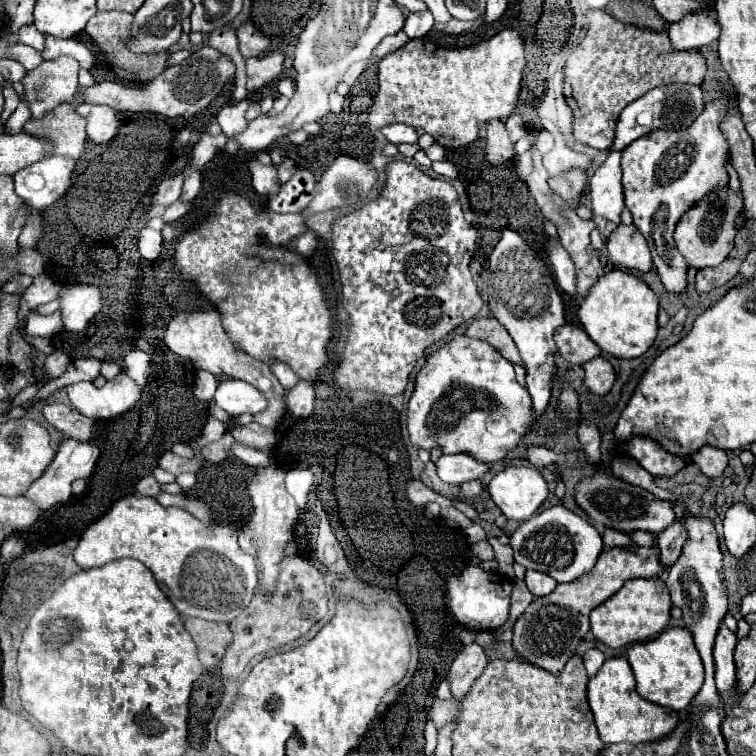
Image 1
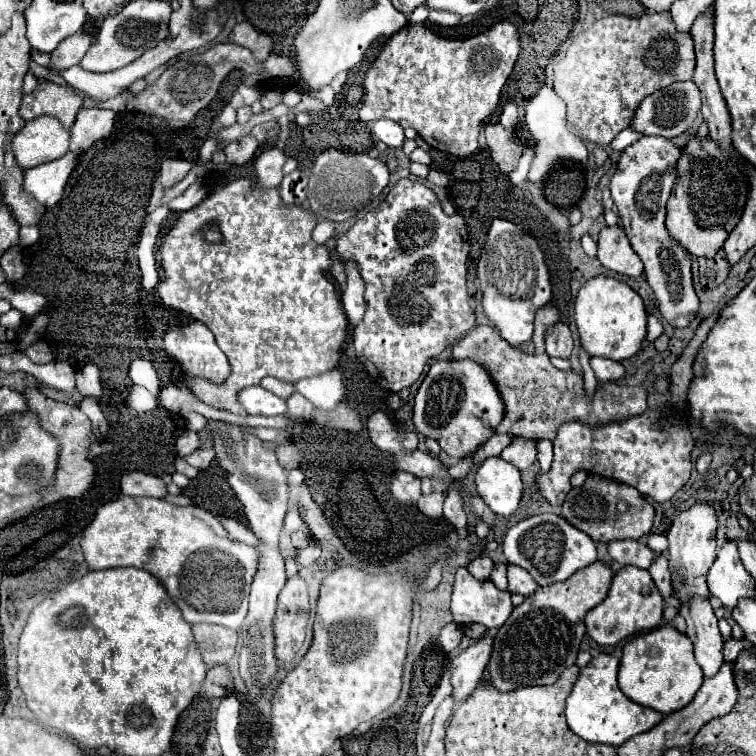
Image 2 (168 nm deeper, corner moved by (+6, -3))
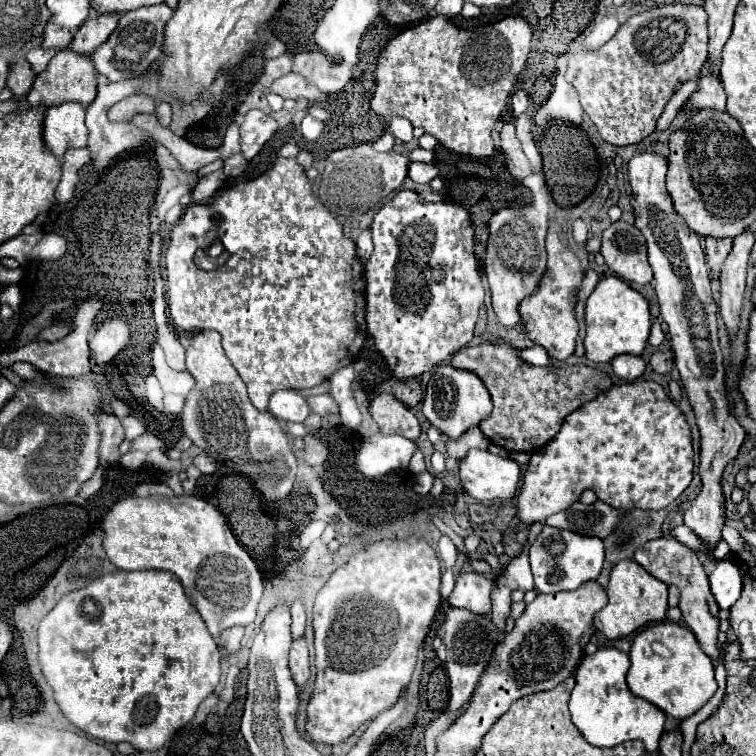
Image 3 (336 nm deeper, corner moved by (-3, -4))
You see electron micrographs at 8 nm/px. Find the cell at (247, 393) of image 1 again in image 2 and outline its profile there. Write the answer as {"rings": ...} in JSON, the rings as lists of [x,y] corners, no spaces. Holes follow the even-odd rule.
{"rings":[[[248,386],[238,392],[238,402],[248,414],[260,416],[278,416],[286,412],[286,402],[262,386]]]}

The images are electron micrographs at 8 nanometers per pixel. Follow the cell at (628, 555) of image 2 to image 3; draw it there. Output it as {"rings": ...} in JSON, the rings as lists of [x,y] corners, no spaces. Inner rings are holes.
{"rings":[[[659,537],[649,541],[645,547],[641,547],[635,553],[635,561],[645,567],[653,577],[657,577],[659,581],[667,583],[667,585],[677,585],[681,591],[681,601],[679,601],[679,609],[683,613],[683,621],[689,625],[689,629],[695,633],[697,641],[701,643],[703,651],[711,657],[717,659],[717,633],[719,633],[719,607],[713,599],[713,593],[709,589],[709,581],[707,581],[707,573],[703,563],[699,561],[697,553],[689,547],[685,547],[683,543],[679,543],[675,537]]]}

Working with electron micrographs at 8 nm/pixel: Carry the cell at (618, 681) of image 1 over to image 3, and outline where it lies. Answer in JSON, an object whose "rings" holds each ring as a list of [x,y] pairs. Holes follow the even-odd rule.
{"rings":[[[603,647],[593,655],[585,655],[575,671],[575,689],[569,701],[571,719],[595,747],[615,747],[629,739],[639,739],[649,753],[659,753],[659,737],[665,731],[667,717],[661,709],[629,691],[625,681],[627,671],[629,657],[615,647]]]}

